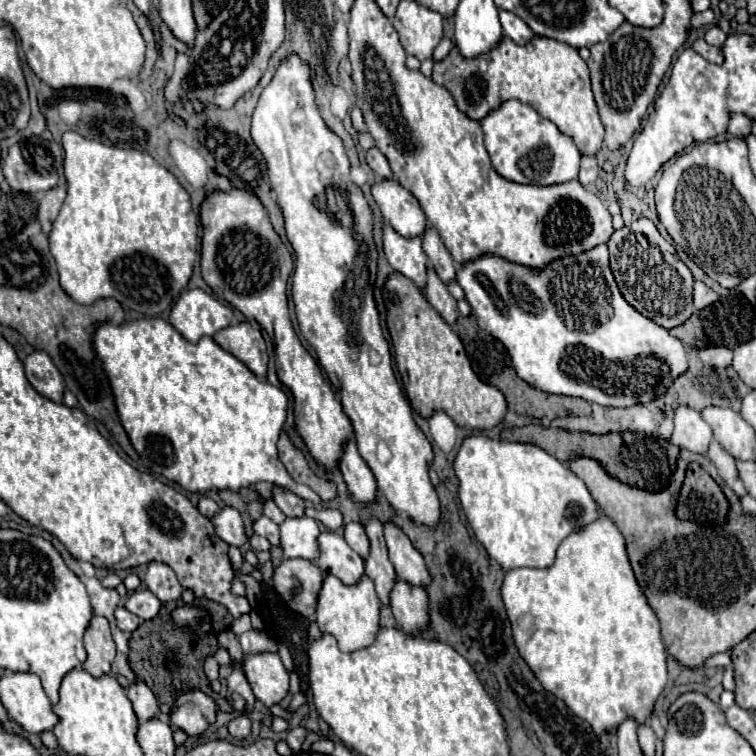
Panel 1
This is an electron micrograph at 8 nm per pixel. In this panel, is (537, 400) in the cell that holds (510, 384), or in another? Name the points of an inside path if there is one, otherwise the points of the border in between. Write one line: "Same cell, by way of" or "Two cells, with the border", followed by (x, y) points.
Same cell, by way of (524, 387)

